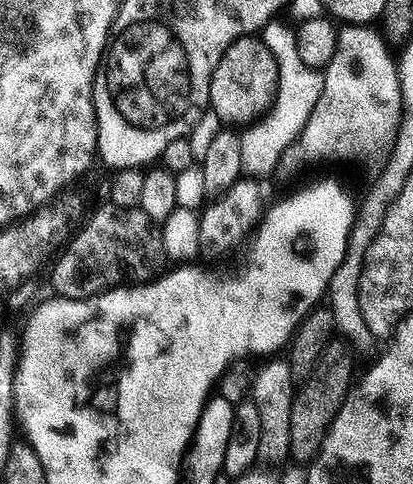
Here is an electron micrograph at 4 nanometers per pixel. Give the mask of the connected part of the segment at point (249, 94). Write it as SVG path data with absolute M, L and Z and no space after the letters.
M257 34L240 37L232 41L228 49L224 49L224 57L220 57L220 65L216 65L212 73L209 110L217 113L223 124L249 124L264 115L267 107L273 102L277 80L276 63L262 38Z

